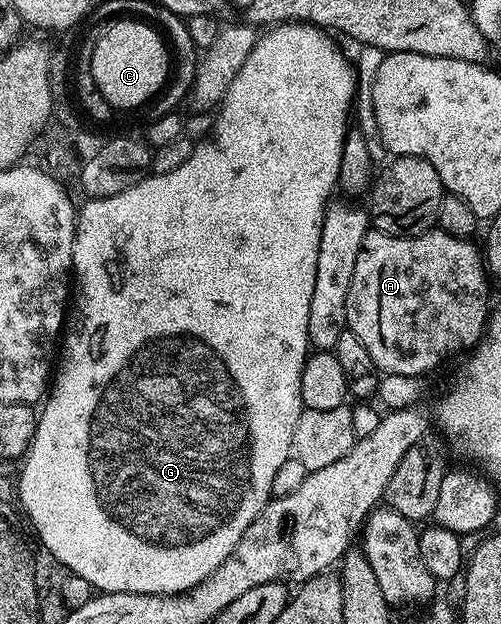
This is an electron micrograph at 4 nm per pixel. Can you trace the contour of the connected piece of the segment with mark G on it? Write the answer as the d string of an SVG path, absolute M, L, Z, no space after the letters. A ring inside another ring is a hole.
M291 21L271 26L265 33L259 34L254 42L252 53L248 53L248 61L244 61L244 66L240 68L240 73L236 73L236 81L228 85L228 93L224 93L222 102L217 108L218 116L214 119L214 128L210 131L210 139L206 139L201 144L195 146L194 152L180 165L180 169L172 169L172 173L163 175L147 174L145 179L141 179L136 185L124 189L124 193L116 193L108 197L87 198L83 207L79 206L74 220L74 248L72 249L72 306L68 311L68 318L64 323L64 330L60 336L60 358L56 363L56 370L52 375L52 382L48 388L48 398L41 404L42 415L37 416L34 425L34 439L30 442L30 447L21 460L22 476L17 476L18 498L22 501L22 510L25 511L30 526L33 527L38 540L48 548L51 555L62 562L71 575L84 577L84 581L90 583L91 588L102 593L119 591L120 593L136 593L137 595L179 595L182 591L192 589L200 585L213 571L236 549L240 537L244 537L244 529L256 521L256 517L264 510L266 504L270 502L272 496L272 477L276 477L276 472L280 470L280 465L291 458L292 433L296 433L296 421L300 421L303 413L302 398L300 397L300 373L306 364L306 354L311 350L310 338L308 337L308 325L304 321L298 323L277 323L274 319L266 319L266 315L273 313L277 307L282 307L285 303L299 303L305 305L312 301L312 289L316 285L316 257L320 253L320 233L324 225L326 209L332 202L334 189L339 186L338 174L342 164L342 154L344 153L344 141L346 132L352 127L352 108L356 103L356 92L360 86L360 80L354 76L354 67L346 60L346 55L329 39L327 32L323 28L315 27L313 23L299 23Z

